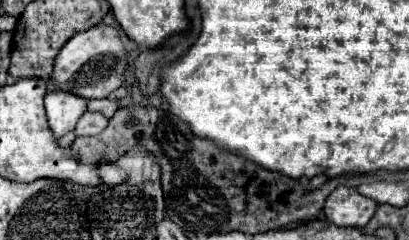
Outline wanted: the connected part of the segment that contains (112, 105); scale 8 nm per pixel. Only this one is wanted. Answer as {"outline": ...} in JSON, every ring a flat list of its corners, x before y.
{"outline":[[104,98,104,100,88,100,88,110,90,112,100,112,106,118,112,118,114,112,118,110,118,102,108,100,108,98]]}

